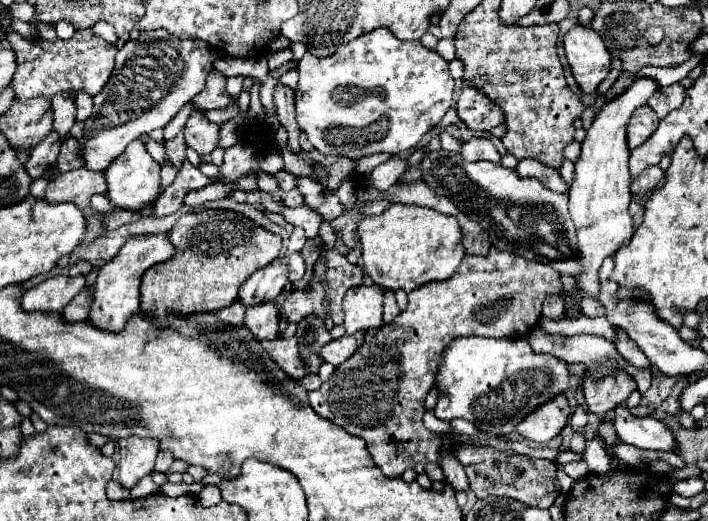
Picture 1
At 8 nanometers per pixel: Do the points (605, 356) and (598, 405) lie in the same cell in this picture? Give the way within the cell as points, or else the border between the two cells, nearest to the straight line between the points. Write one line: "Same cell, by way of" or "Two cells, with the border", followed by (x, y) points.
Two cells, with the border (585, 376), (590, 375), (593, 376), (593, 379), (604, 379), (606, 376), (611, 375), (611, 371), (615, 367), (618, 367), (619, 371), (623, 371)

